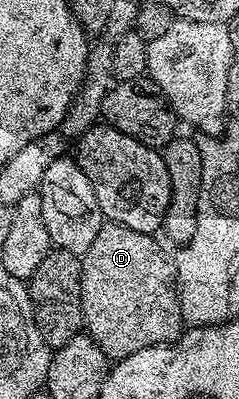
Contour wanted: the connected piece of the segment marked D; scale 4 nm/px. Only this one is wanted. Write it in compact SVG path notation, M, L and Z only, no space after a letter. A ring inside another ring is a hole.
M105 221L95 241L91 241L91 249L80 256L81 304L85 318L83 327L110 361L126 359L131 353L139 353L139 349L158 347L160 343L170 344L182 334L181 301L177 298L175 263L157 241L147 233L135 233L135 229Z

